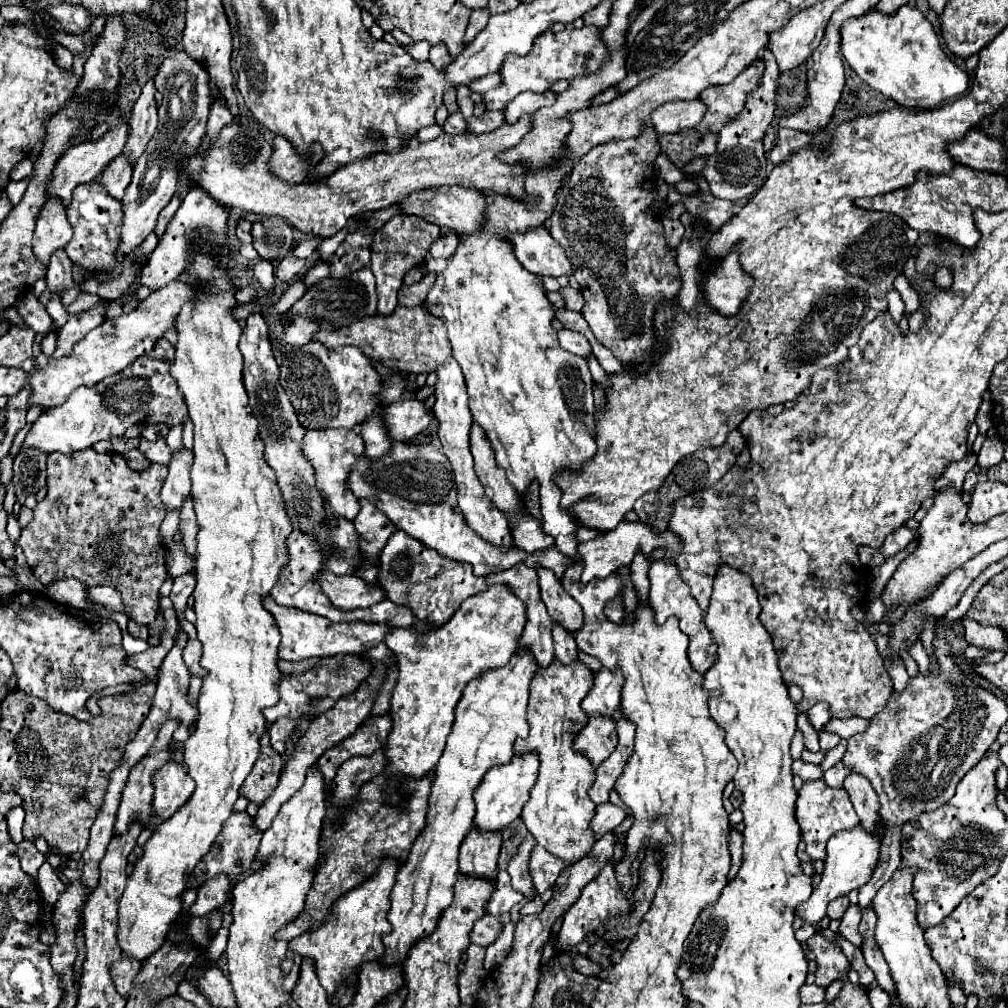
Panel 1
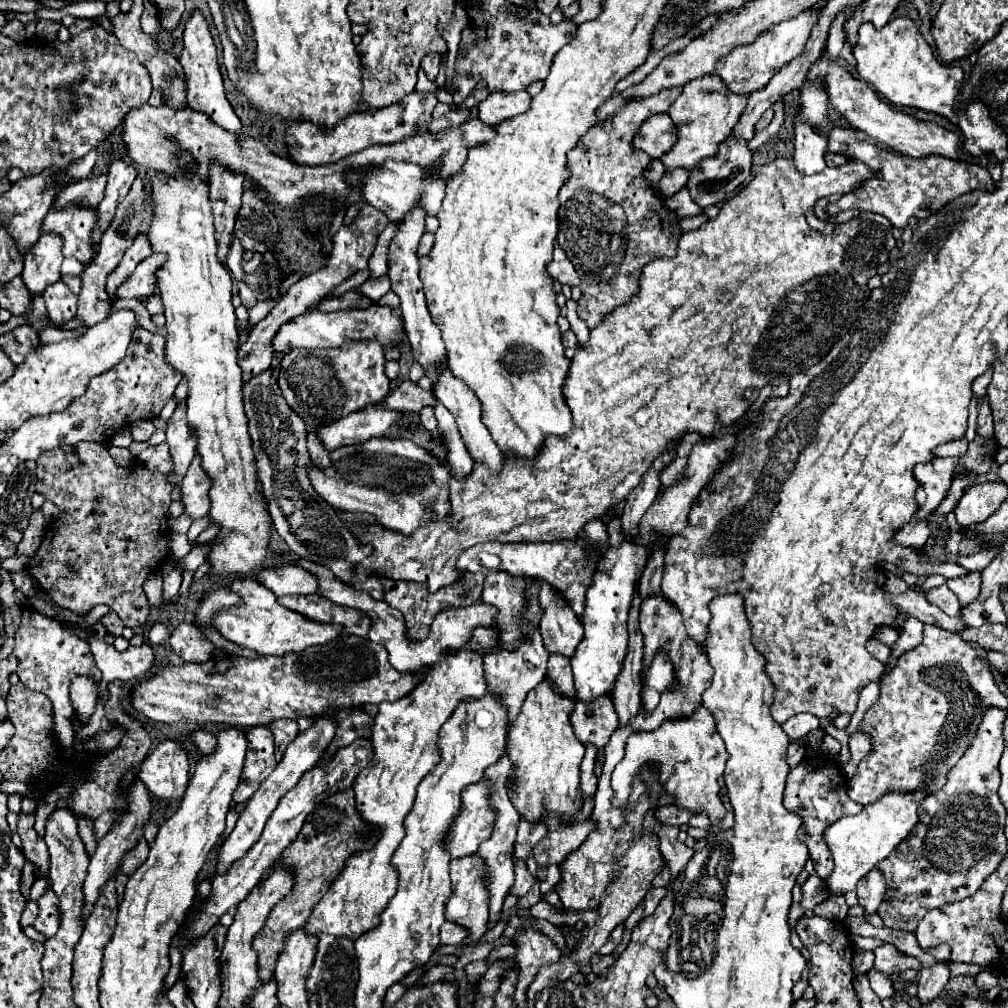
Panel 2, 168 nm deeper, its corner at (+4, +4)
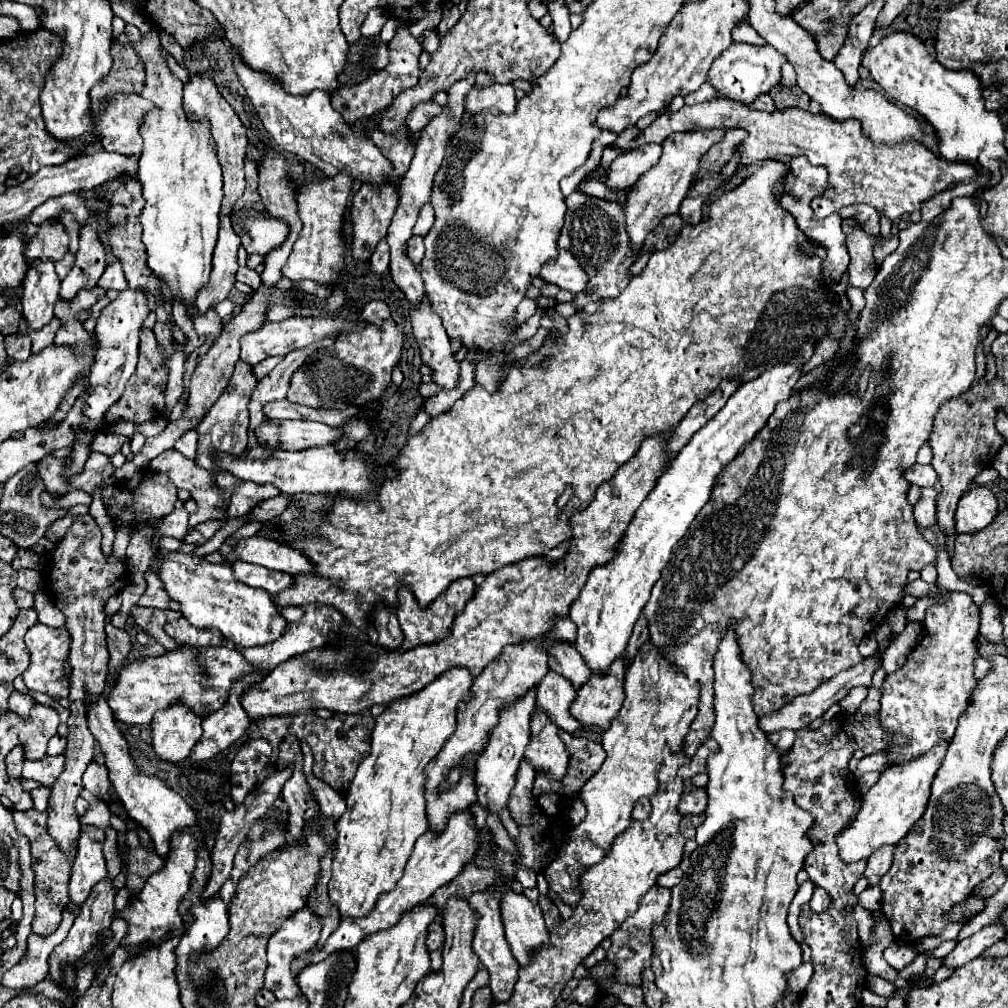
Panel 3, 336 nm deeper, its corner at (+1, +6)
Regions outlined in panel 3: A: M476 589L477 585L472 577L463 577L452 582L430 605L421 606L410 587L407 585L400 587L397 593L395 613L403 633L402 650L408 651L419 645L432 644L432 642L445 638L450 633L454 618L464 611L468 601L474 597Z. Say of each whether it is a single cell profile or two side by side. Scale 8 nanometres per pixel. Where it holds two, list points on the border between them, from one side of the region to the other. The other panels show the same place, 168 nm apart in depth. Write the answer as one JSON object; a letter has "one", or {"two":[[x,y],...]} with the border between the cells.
{"A":"one"}

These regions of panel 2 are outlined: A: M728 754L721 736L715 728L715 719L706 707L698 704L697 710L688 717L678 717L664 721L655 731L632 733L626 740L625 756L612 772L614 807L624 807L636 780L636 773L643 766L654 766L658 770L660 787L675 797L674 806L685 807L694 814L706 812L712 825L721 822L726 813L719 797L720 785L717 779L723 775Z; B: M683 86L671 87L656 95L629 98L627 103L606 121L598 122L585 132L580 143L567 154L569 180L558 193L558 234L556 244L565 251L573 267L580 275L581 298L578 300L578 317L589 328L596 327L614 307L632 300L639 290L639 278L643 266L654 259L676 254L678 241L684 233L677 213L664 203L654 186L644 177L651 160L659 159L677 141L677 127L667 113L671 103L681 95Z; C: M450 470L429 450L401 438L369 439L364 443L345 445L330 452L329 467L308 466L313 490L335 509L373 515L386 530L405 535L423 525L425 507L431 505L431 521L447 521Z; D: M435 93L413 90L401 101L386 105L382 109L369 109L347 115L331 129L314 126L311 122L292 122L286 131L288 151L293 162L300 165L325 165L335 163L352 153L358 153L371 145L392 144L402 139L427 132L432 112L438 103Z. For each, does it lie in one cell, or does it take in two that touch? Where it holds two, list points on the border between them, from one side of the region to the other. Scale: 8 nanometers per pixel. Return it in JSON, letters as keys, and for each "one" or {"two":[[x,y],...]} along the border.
{"A":"one","B":{"two":[[666,112],[653,114],[647,118],[631,142],[651,159]]},"C":"one","D":"one"}

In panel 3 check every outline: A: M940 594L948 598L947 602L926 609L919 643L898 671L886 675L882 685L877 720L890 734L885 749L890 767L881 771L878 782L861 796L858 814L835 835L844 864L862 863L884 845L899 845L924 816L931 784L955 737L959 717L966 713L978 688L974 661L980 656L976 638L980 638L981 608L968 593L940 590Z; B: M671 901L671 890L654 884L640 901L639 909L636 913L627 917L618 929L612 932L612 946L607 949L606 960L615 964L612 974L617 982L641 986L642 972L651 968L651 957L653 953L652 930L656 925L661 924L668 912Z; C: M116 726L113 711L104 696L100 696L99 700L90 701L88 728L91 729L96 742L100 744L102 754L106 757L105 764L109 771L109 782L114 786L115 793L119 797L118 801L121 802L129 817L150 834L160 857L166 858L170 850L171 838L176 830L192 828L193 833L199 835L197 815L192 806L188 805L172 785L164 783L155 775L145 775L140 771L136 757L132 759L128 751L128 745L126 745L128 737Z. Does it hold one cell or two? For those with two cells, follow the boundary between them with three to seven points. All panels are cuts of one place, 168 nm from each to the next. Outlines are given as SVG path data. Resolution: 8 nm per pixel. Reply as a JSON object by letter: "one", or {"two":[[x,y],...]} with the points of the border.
{"A":{"two":[[948,744],[940,741],[922,755],[907,763],[901,766],[893,763],[890,766]]},"B":"one","C":"one"}

